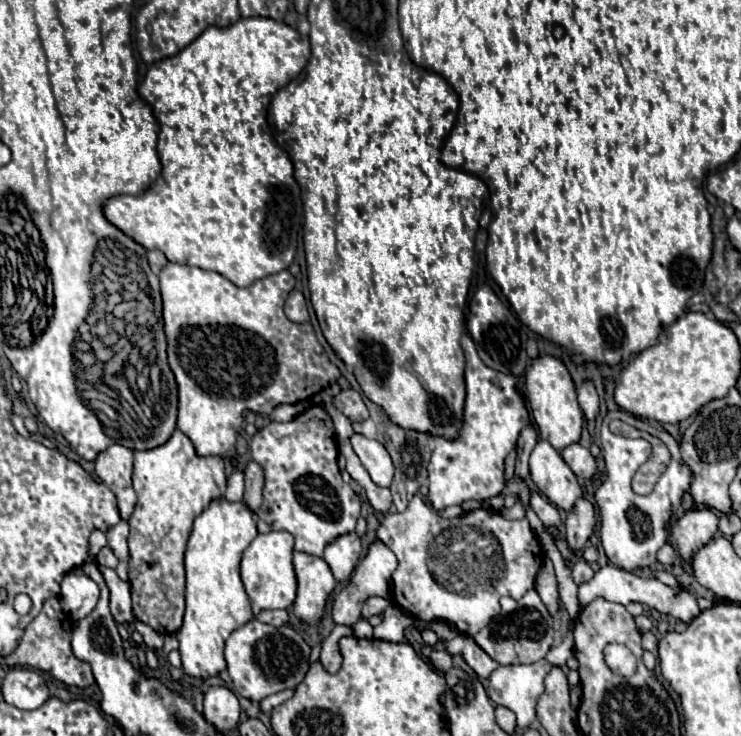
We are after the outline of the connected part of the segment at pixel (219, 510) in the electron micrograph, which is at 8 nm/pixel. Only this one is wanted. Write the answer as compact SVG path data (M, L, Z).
M224 497L214 499L196 519L194 527L188 539L188 549L184 554L184 566L186 574L185 590L185 614L184 625L180 627L178 641L180 641L180 653L182 653L182 667L192 677L212 677L218 675L224 667L224 641L230 637L230 633L244 623L252 619L250 601L244 591L244 585L240 581L240 559L244 549L250 545L250 541L258 535L256 529L256 515L254 511L244 503L232 503Z

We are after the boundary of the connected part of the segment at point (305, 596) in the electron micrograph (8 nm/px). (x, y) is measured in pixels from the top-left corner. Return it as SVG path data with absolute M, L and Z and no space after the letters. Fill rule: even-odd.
M294 551L294 571L298 579L294 613L304 623L318 623L318 619L324 615L328 595L336 587L332 569L322 557Z

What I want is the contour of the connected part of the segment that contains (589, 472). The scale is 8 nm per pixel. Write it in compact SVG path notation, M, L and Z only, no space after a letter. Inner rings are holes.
M572 443L560 451L562 459L568 463L568 467L584 479L592 479L596 475L596 461L590 455L588 449L584 449L580 443Z

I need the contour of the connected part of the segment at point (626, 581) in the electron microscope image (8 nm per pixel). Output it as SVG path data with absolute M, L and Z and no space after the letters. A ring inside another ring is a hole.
M606 565L600 571L596 571L592 581L586 581L586 583L578 585L578 601L580 601L582 607L588 605L588 601L592 601L596 597L604 597L604 599L608 599L612 603L622 603L622 605L628 605L628 603L636 601L636 603L642 603L642 605L648 605L648 607L660 611L662 615L670 615L674 619L680 619L684 623L690 623L692 619L696 619L700 615L696 595L690 589L684 589L680 585L670 587L670 585L660 583L654 577L640 577L636 573L630 573L630 571L612 567L612 565Z

